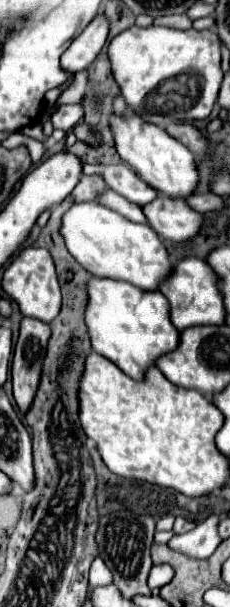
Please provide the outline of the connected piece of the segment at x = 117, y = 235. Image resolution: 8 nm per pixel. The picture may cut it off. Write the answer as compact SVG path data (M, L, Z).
M101 203L73 205L63 215L61 233L69 253L95 277L129 281L139 289L155 291L173 273L169 253L159 235L149 225L131 223Z

